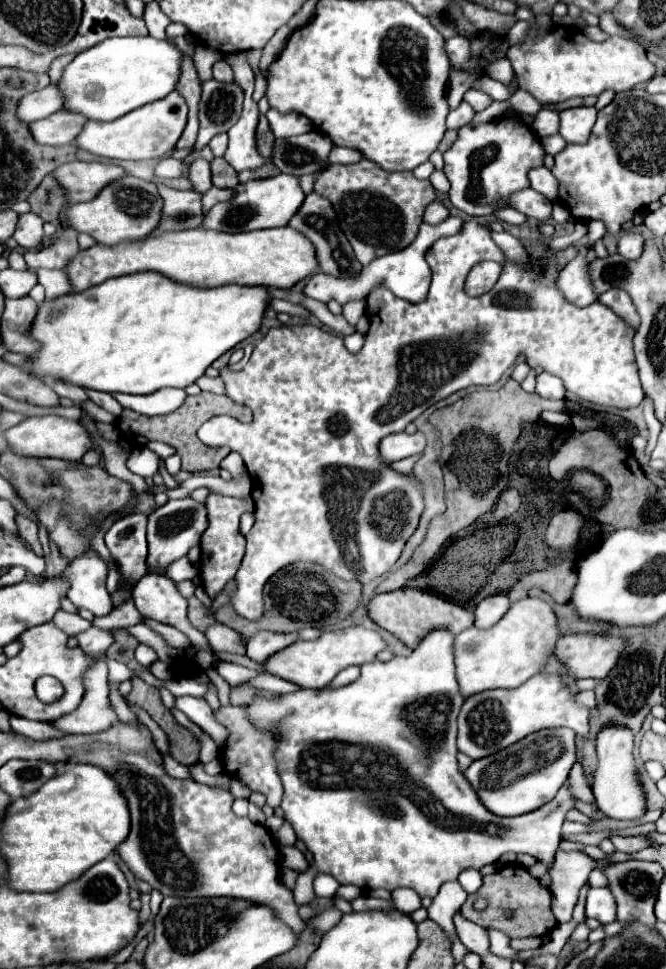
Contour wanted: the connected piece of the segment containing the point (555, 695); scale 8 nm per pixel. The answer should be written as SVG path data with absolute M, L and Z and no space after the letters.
M537 674L513 690L483 690L469 696L459 714L457 748L473 760L495 754L531 732L567 726L581 738L589 736L589 708L575 702L575 694L557 674Z

